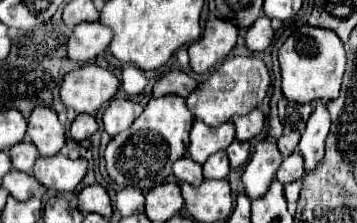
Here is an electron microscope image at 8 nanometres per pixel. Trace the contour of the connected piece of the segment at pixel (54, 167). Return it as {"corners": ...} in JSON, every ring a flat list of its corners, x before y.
{"corners":[[56,154,50,158,38,158,34,164,34,176,46,188,56,192,72,192,86,176,88,162,84,158,72,160,64,154]]}

